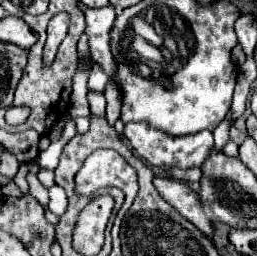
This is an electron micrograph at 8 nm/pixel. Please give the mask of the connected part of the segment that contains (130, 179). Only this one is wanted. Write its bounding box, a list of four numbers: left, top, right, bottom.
[75,150,137,206]

